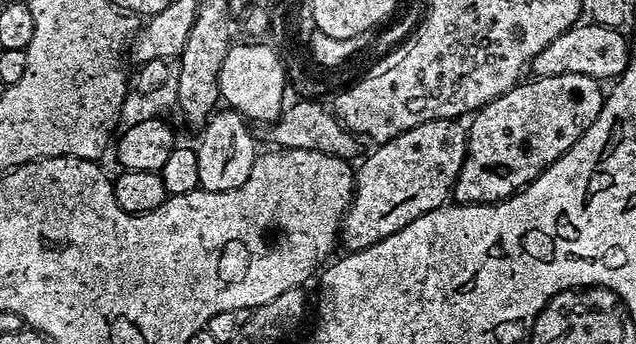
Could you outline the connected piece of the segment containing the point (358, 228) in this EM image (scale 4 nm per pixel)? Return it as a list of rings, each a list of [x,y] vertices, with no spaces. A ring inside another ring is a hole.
[[[458,119],[420,123],[391,141],[375,144],[374,150],[361,158],[362,166],[357,166],[354,175],[354,200],[342,218],[343,250],[372,247],[451,200],[460,167],[468,156],[468,129],[462,124]]]

